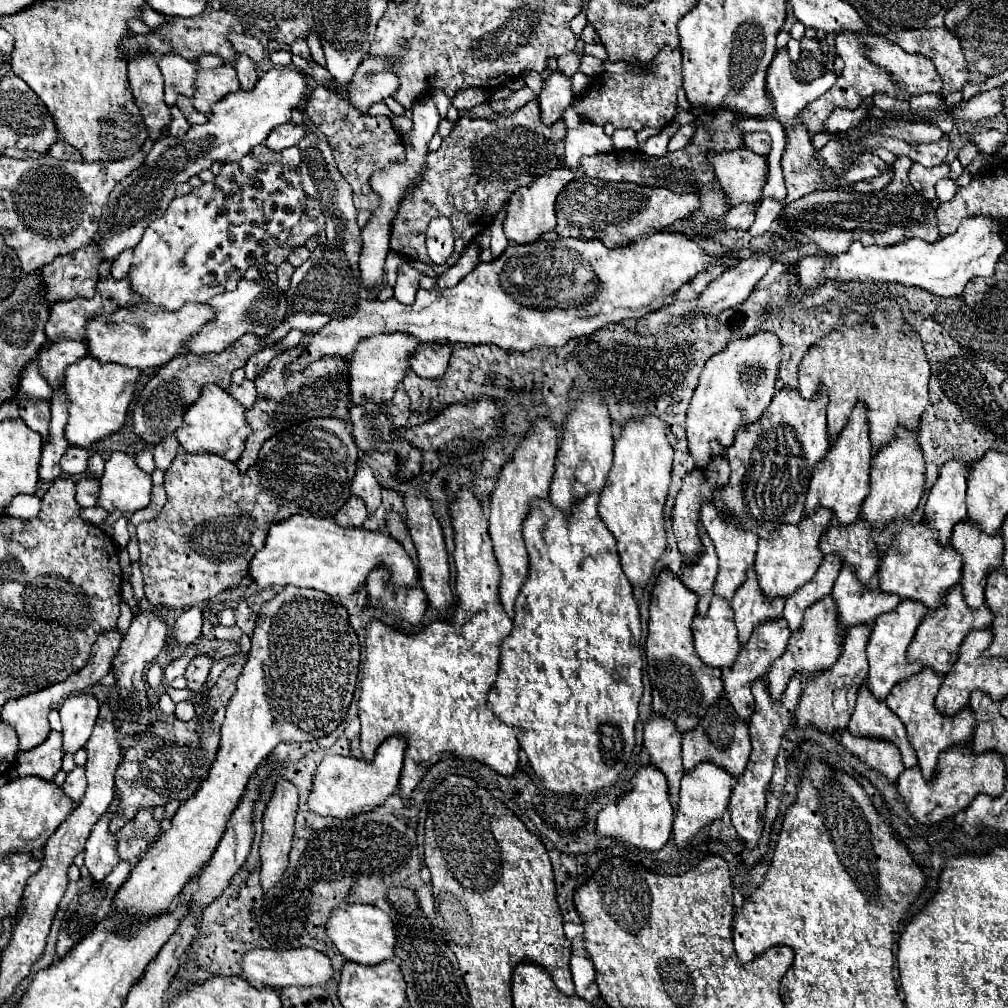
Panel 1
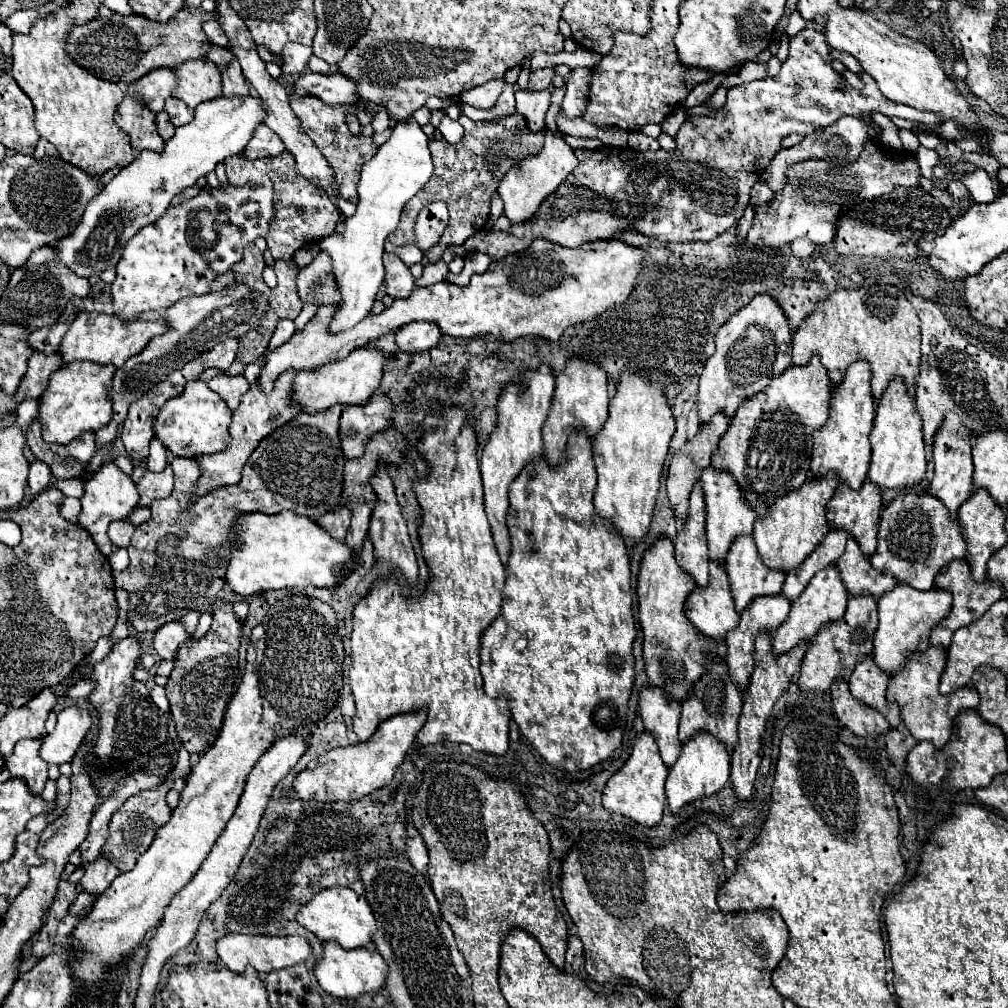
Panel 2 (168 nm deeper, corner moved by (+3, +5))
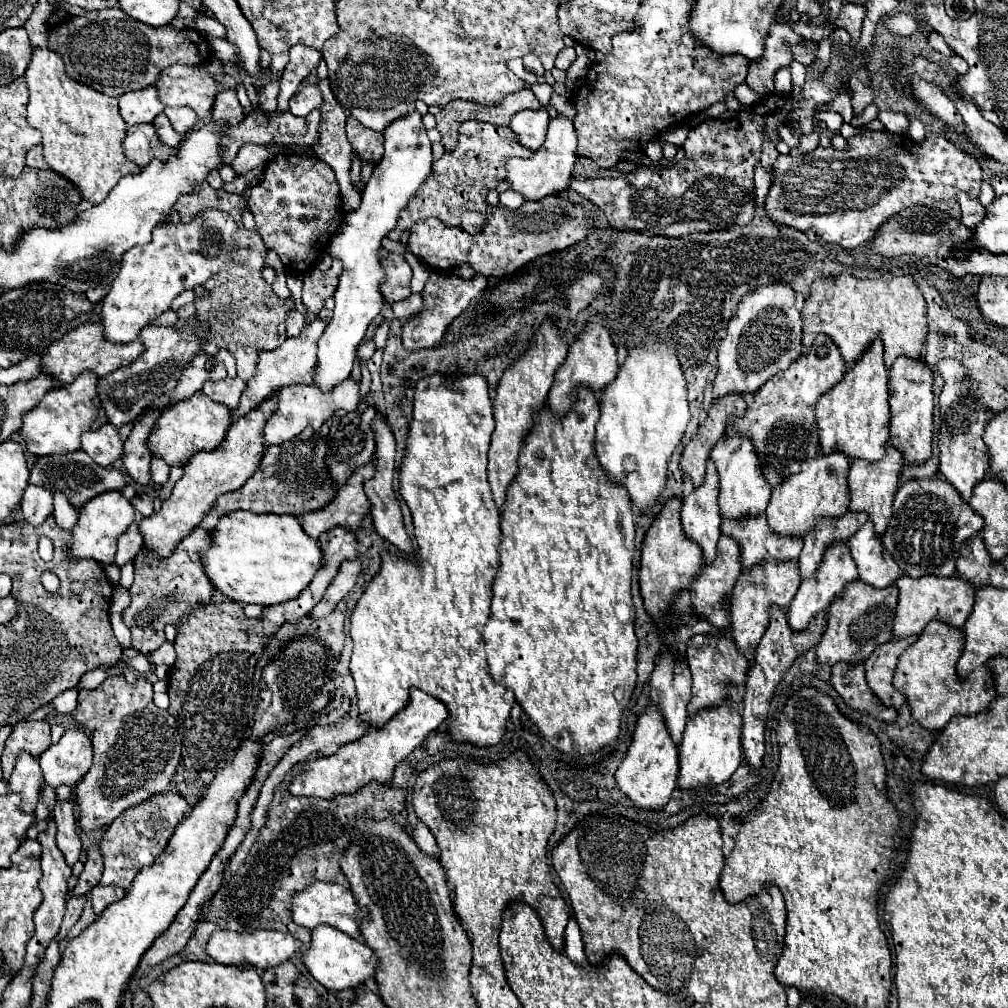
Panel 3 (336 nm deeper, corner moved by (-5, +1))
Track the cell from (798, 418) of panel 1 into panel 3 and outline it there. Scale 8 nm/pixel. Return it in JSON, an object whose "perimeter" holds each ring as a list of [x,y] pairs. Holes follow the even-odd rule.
{"perimeter":[[[819,334],[813,344],[803,350],[801,358],[791,362],[787,370],[775,374],[753,394],[753,404],[745,410],[743,416],[731,418],[725,434],[745,434],[753,440],[771,488],[777,488],[785,476],[799,472],[803,458],[819,454],[819,436],[813,408],[817,398],[825,390],[833,388],[845,376],[845,372],[847,362],[841,358],[835,342],[829,336]]]}

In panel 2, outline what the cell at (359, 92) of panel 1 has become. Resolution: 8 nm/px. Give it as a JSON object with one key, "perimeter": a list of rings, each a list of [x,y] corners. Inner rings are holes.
{"perimeter":[[[305,72],[297,82],[295,82],[295,92],[297,94],[313,94],[321,98],[325,104],[345,104],[345,106],[357,106],[361,102],[357,84],[341,74],[315,74],[315,72]]]}

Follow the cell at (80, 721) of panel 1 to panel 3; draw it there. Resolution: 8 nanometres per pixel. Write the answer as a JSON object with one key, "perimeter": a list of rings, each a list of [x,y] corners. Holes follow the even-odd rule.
{"perimeter":[[[69,728],[63,738],[39,756],[45,784],[75,786],[91,766],[91,740],[83,728]]]}

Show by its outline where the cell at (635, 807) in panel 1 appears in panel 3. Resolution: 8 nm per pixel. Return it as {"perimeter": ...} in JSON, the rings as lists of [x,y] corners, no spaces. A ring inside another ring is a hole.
{"perimeter":[[[651,704],[637,718],[627,756],[623,758],[623,762],[619,764],[619,768],[615,772],[617,784],[619,784],[621,792],[635,802],[635,806],[647,808],[647,810],[657,810],[669,802],[673,788],[677,786],[677,770],[679,770],[677,744],[669,736],[663,714]]]}

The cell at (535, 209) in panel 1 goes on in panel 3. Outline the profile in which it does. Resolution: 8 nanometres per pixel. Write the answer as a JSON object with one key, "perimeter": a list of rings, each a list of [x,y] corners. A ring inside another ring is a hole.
{"perimeter":[[[557,114],[549,120],[549,130],[543,146],[533,152],[529,158],[511,158],[507,162],[507,180],[511,182],[511,188],[525,196],[525,200],[541,200],[551,194],[559,194],[561,190],[567,190],[571,184],[573,166],[577,162],[577,134],[573,128],[573,122],[565,114]]]}

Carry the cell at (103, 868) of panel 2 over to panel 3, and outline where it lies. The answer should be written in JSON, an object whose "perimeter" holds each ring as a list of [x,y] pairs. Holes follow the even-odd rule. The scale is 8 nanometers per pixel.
{"perimeter":[[[95,886],[91,890],[91,902],[93,902],[95,914],[101,914],[109,904],[121,900],[123,896],[125,896],[125,890],[117,886]]]}

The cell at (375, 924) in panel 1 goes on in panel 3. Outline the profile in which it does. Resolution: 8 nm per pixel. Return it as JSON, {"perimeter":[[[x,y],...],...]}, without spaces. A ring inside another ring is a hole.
{"perimeter":[[[311,882],[303,892],[293,894],[291,918],[295,924],[305,926],[309,930],[313,930],[313,926],[319,926],[319,924],[329,924],[351,938],[361,938],[359,920],[363,916],[365,916],[365,910],[355,902],[351,890],[333,882]]]}

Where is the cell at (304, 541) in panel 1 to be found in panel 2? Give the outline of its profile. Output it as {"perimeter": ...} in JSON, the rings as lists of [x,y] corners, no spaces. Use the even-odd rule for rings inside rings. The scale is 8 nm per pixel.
{"perimeter":[[[251,512],[241,516],[239,528],[243,544],[231,554],[225,582],[243,596],[279,588],[333,588],[343,578],[345,566],[355,558],[355,552],[345,542],[335,540],[315,520],[293,512],[279,512],[275,516]]]}

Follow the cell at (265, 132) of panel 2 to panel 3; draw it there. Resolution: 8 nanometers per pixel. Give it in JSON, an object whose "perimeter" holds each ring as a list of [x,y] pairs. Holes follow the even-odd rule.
{"perimeter":[[[245,144],[241,146],[241,150],[237,152],[235,160],[233,160],[233,170],[237,174],[247,174],[249,170],[265,164],[273,154],[267,150],[267,146],[259,146],[259,144]]]}

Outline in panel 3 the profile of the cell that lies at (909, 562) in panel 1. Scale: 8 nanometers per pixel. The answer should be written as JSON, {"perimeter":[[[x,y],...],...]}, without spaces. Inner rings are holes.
{"perimeter":[[[913,478],[899,486],[893,516],[881,540],[885,550],[889,550],[893,560],[907,576],[953,576],[961,544],[979,534],[981,526],[983,518],[977,516],[967,502],[963,502],[961,494],[957,494],[957,490],[953,490],[945,478]]]}

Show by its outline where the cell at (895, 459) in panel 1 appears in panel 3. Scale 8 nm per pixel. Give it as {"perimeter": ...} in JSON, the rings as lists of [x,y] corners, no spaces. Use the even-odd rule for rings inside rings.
{"perimeter":[[[899,356],[889,368],[889,404],[891,404],[891,424],[889,442],[901,450],[907,464],[921,464],[931,458],[933,442],[933,370],[923,360],[913,360]]]}

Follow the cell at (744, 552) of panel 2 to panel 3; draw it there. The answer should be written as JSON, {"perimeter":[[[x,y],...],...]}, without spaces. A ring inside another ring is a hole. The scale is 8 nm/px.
{"perimeter":[[[765,514],[739,520],[725,518],[721,522],[721,532],[733,536],[739,542],[743,568],[751,568],[753,564],[767,558],[797,560],[803,548],[801,536],[781,536],[769,530]]]}

